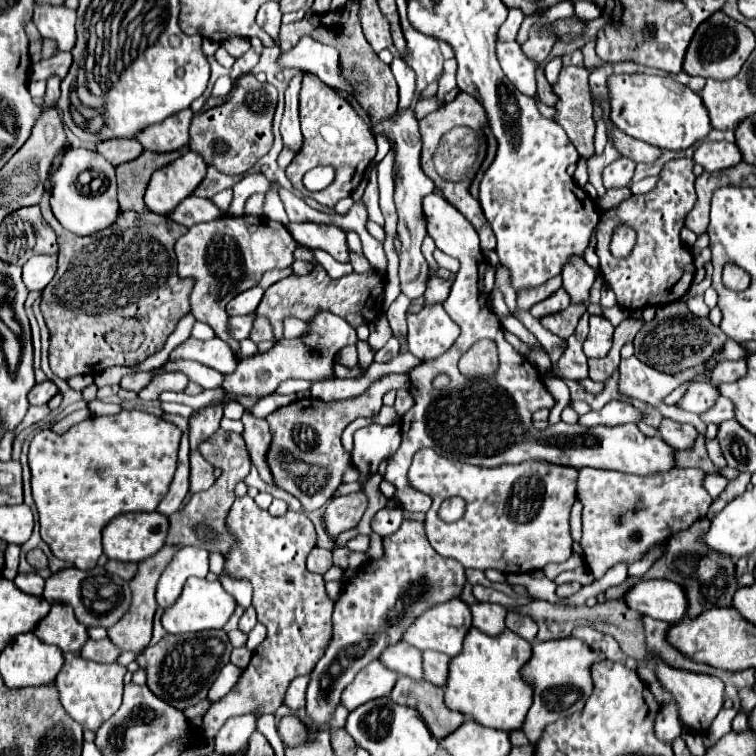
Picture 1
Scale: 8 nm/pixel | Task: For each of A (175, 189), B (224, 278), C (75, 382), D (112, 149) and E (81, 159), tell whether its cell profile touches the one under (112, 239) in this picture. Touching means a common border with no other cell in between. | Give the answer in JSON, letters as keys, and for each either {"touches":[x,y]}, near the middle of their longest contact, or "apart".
{"A":{"touches":[156,212]},"B":{"touches":[177,269]},"C":{"touches":[80,374]},"D":"apart","E":{"touches":[70,229]}}

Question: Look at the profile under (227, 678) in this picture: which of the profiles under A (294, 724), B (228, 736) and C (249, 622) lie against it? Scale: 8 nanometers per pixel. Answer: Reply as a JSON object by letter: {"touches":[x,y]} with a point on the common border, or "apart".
{"A":"apart","B":"apart","C":"apart"}

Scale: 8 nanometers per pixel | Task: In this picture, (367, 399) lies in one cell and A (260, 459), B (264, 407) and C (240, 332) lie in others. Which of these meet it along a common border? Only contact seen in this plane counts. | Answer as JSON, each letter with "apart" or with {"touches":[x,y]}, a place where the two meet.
{"A":{"touches":[269,450]},"B":{"touches":[282,406]},"C":"apart"}

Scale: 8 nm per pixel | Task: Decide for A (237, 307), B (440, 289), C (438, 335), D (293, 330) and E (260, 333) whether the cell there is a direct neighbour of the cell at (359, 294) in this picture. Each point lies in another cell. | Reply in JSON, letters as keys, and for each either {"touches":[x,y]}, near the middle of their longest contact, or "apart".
{"A":{"touches":[259,302]},"B":"apart","C":"apart","D":{"touches":[290,317]},"E":{"touches":[270,324]}}

